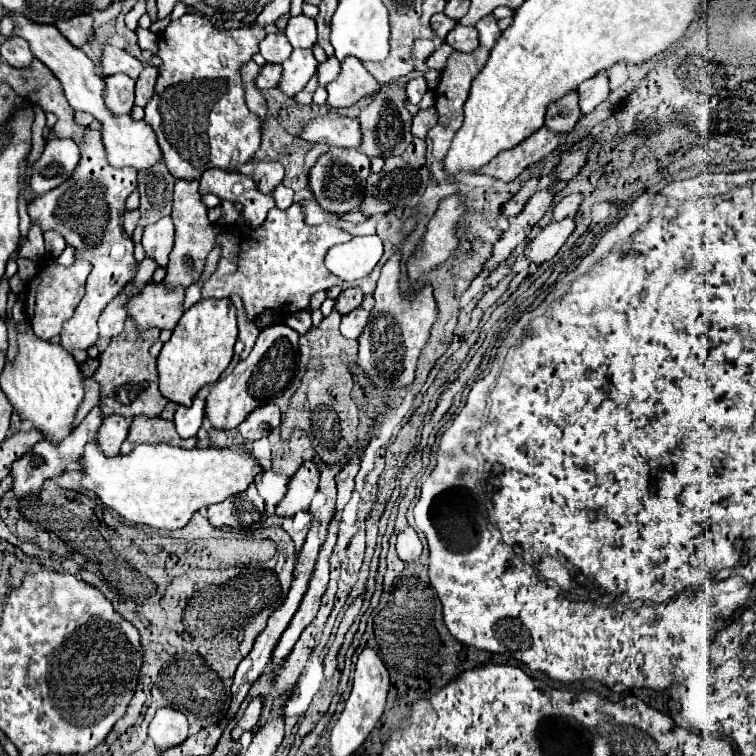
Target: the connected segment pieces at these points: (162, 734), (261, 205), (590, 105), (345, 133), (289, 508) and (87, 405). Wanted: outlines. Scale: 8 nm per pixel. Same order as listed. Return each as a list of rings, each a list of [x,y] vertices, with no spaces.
[[[173,707],[159,709],[149,723],[149,739],[163,751],[183,743],[187,739],[187,717]]]
[[[207,169],[201,175],[199,193],[213,193],[219,199],[241,203],[249,227],[259,227],[265,221],[269,209],[275,207],[273,197],[259,193],[251,177],[223,169]]]
[[[599,73],[587,81],[583,81],[579,87],[579,107],[583,115],[591,113],[599,103],[603,103],[609,95],[609,79],[605,73]]]
[[[329,111],[327,115],[315,117],[303,131],[301,139],[309,143],[325,143],[329,147],[359,147],[361,145],[361,129],[359,121],[339,115],[337,111]]]
[[[305,461],[301,469],[291,477],[287,495],[277,505],[277,515],[295,515],[297,511],[309,511],[311,499],[319,487],[319,469],[313,461]]]
[[[85,379],[83,385],[85,385],[85,397],[83,397],[83,405],[79,405],[75,425],[79,425],[83,421],[83,417],[99,403],[99,383],[93,379]]]

